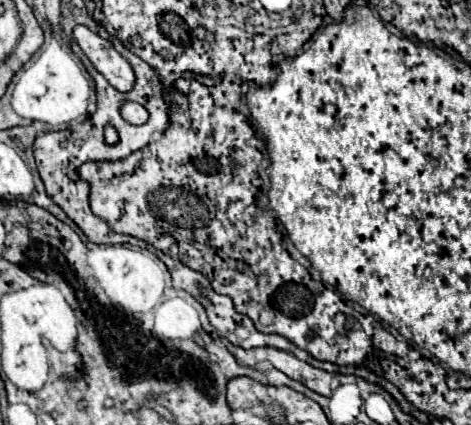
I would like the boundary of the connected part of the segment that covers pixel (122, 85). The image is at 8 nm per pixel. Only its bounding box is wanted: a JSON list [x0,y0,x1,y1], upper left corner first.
[73,26,135,92]

